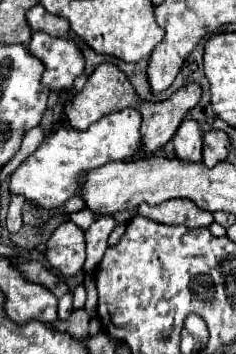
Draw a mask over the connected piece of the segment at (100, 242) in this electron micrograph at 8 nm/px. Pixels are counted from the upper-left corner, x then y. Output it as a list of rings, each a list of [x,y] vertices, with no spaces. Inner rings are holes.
[[[101,217],[91,223],[91,227],[85,231],[87,237],[87,261],[83,265],[85,273],[93,273],[97,263],[103,259],[103,253],[107,251],[107,237],[117,227],[113,217]]]

